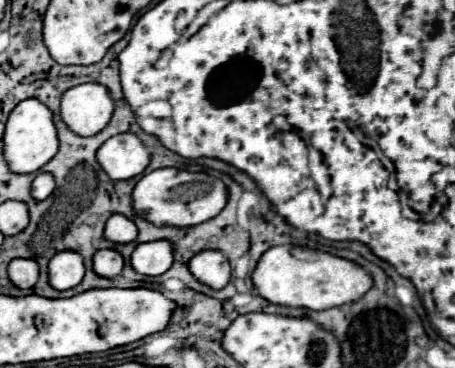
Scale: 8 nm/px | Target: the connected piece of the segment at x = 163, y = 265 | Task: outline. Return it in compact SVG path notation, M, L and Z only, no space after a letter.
M154 240L148 244L138 244L132 252L132 268L138 274L158 276L164 274L174 262L174 248L168 240Z

